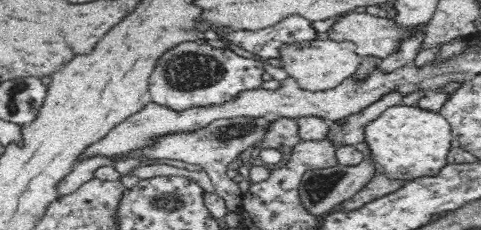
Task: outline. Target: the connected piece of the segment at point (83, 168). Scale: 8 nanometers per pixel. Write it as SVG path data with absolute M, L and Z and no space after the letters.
M104 155L82 158L74 165L73 170L66 175L67 177L58 183L58 186L56 187L58 195L56 195L56 198L71 194L84 183L95 179L94 171L96 171L98 167L104 167L106 165L112 166L112 163L114 163L116 159L118 159L118 156Z

